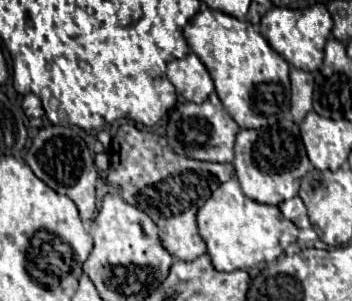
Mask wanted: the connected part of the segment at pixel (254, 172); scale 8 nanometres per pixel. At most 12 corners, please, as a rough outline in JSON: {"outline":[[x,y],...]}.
{"outline":[[294,121],[242,129],[234,167],[258,203],[298,195],[310,161]]}

